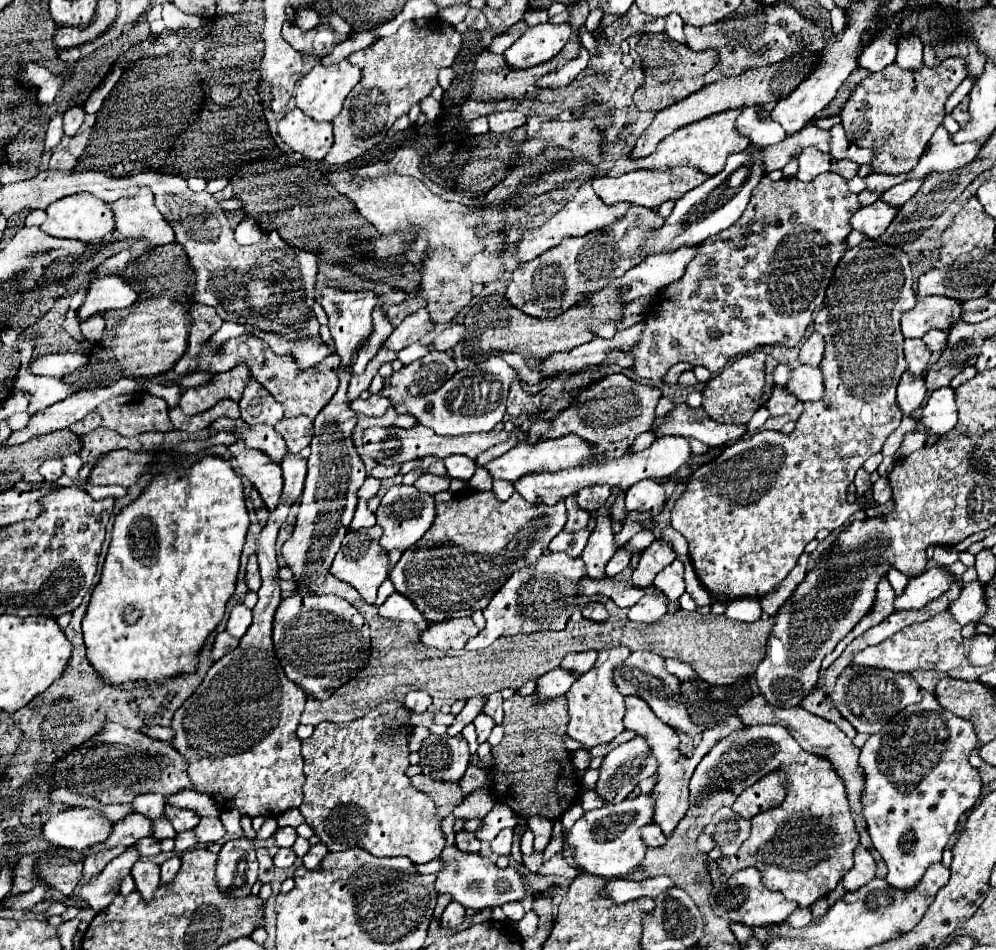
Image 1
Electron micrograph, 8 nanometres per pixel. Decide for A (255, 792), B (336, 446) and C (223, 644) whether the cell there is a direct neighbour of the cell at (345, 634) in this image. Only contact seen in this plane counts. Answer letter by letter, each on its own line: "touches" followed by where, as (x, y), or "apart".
A: touches (290, 678)
B: touches (306, 594)
C: apart

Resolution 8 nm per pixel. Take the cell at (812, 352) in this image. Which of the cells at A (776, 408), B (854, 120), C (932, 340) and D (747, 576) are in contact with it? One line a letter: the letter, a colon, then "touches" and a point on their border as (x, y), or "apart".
A: apart
B: apart
C: apart
D: touches (823, 345)

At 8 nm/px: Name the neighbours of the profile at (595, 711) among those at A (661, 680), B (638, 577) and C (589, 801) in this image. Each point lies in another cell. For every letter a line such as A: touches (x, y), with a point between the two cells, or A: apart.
A: touches (613, 679)
B: apart
C: apart

